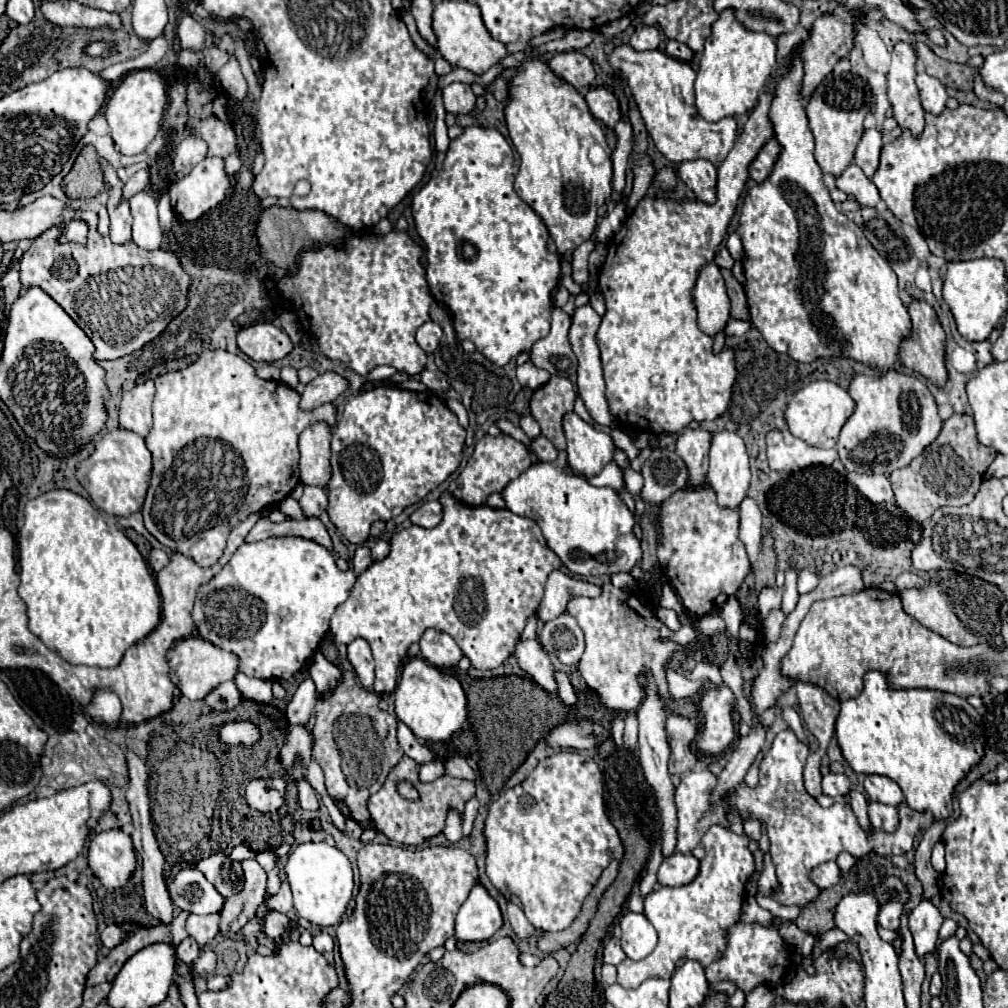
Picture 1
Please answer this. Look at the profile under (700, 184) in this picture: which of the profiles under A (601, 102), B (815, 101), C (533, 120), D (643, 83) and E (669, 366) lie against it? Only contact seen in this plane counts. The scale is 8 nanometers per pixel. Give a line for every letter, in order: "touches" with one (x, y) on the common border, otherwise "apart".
A: apart
B: apart
C: apart
D: touches (697, 158)
E: touches (714, 190)

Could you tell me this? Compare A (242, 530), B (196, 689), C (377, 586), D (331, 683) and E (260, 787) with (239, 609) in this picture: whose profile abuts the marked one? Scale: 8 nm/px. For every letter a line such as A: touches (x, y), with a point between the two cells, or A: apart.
A: touches (233, 553)
B: touches (220, 648)
C: touches (342, 602)
D: touches (309, 661)
E: apart

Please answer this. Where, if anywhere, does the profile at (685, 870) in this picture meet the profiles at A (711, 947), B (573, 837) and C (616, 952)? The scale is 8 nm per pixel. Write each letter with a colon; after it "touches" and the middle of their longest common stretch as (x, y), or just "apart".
A: touches (685, 883)
B: apart
C: apart

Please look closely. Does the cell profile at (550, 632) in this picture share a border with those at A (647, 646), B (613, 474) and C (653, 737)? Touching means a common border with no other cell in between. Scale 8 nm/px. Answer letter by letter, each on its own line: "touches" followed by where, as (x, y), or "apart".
A: touches (582, 633)
B: apart
C: apart

